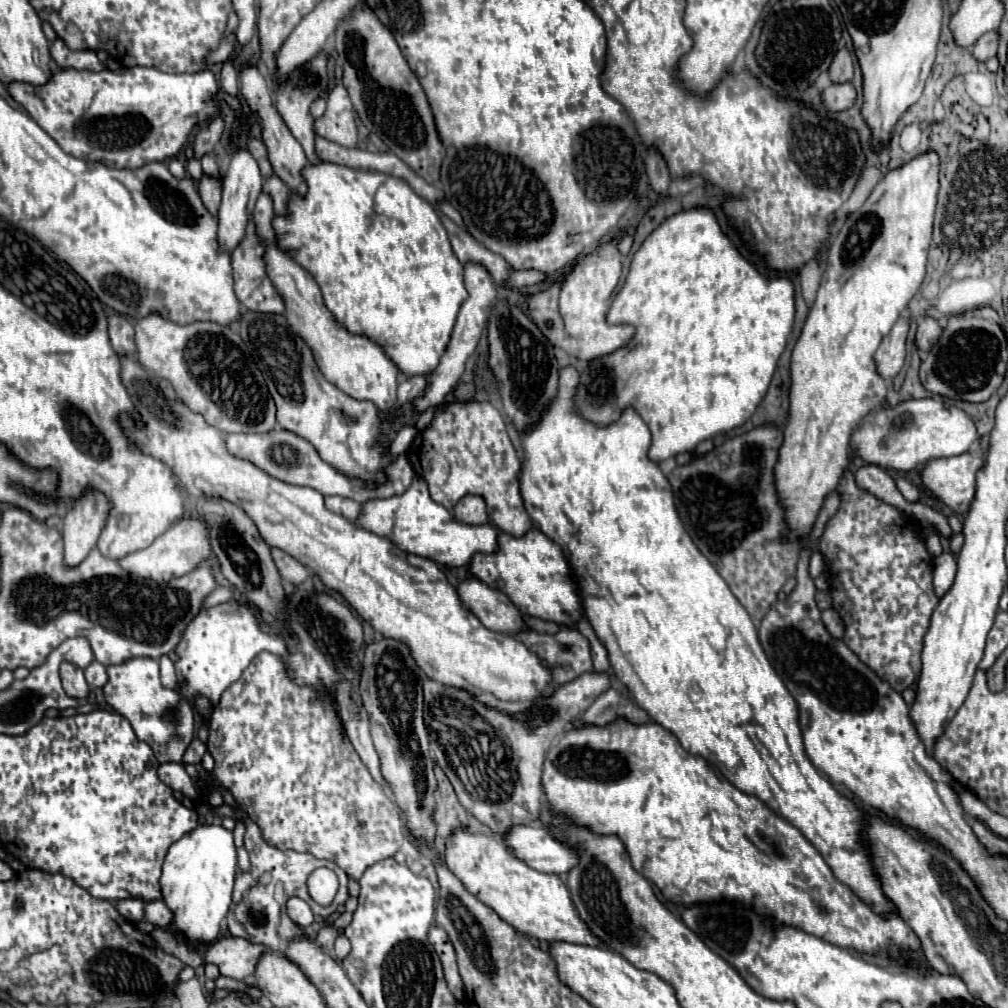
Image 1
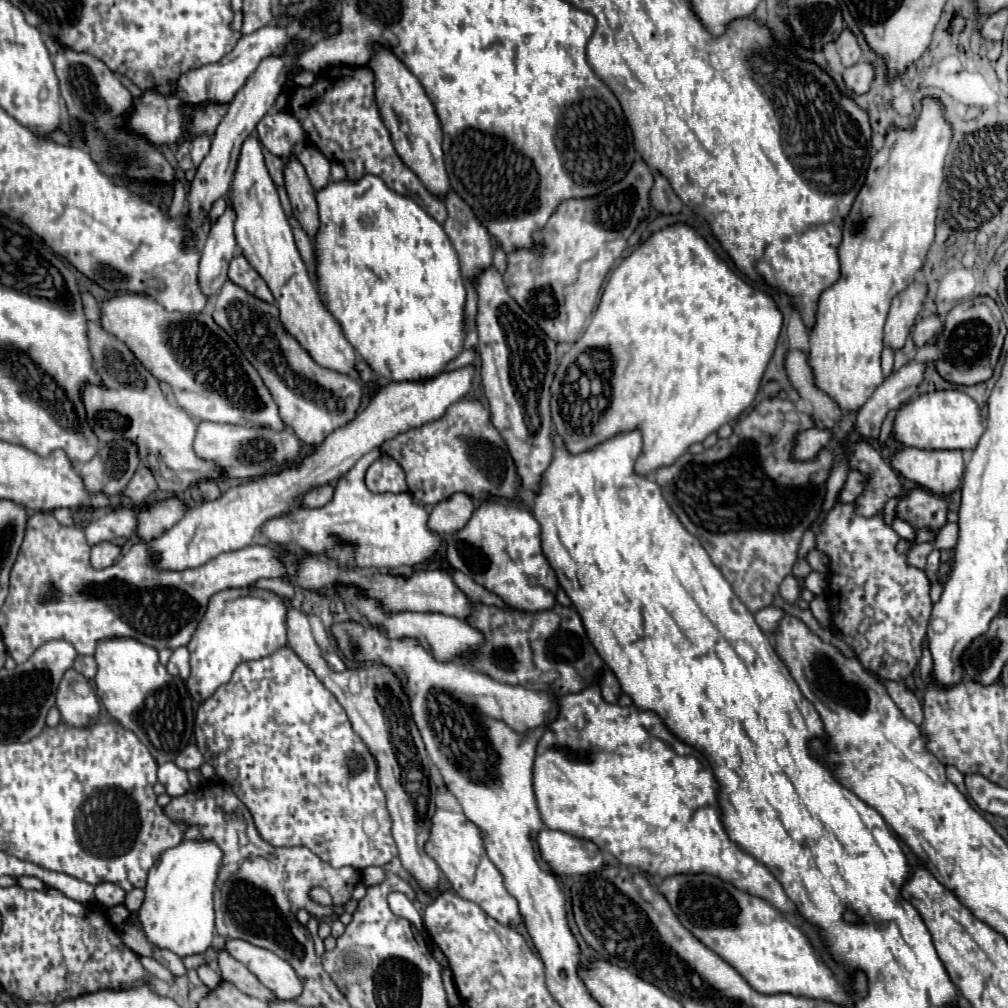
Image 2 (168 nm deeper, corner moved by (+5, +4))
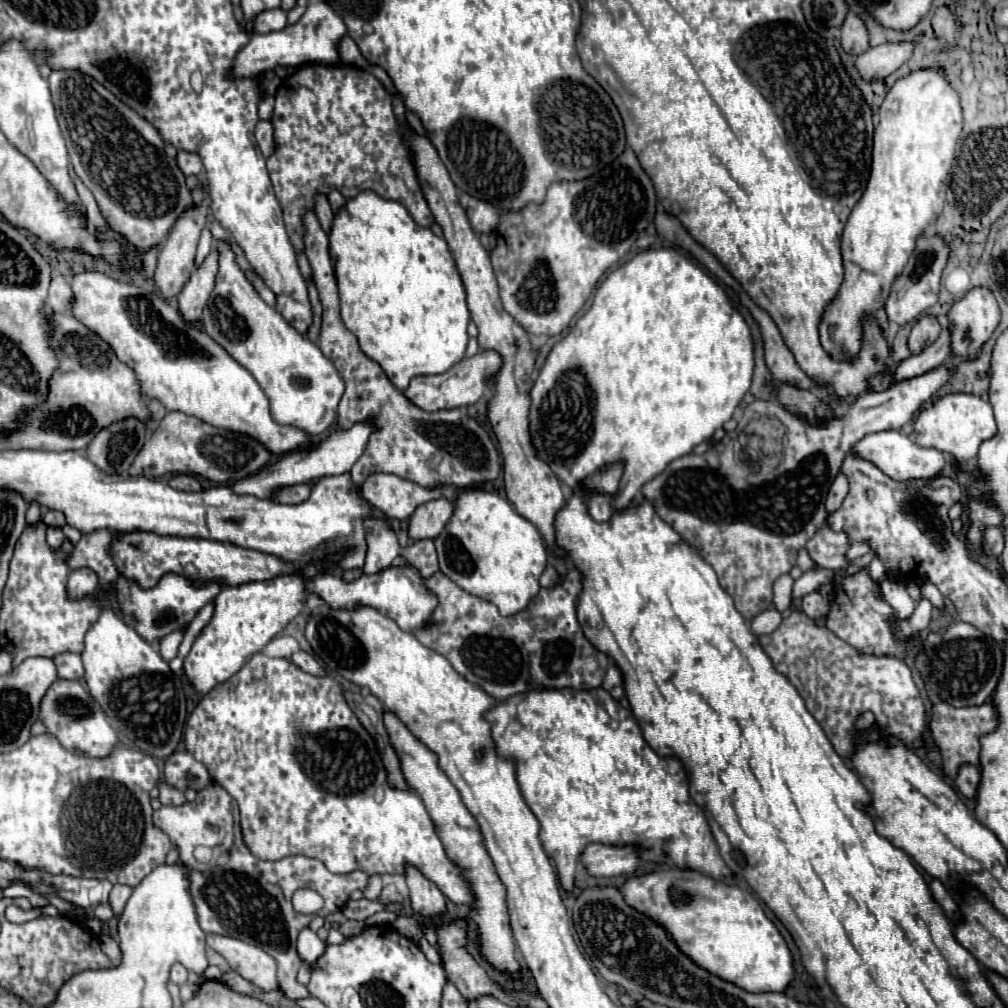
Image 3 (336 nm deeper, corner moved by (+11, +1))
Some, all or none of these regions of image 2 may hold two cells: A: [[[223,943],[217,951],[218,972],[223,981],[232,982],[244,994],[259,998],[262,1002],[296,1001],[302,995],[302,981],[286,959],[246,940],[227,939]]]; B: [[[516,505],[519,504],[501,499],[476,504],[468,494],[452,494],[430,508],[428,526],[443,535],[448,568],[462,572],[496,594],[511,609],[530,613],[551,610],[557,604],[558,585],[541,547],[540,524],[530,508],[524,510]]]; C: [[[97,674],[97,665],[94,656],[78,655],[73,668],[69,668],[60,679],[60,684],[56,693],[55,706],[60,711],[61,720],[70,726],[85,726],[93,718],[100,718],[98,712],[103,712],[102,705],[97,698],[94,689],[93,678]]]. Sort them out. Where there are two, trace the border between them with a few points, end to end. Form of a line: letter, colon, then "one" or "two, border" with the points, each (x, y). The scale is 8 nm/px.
A: two, border (223, 947), (251, 973), (277, 1000)
B: two, border (477, 504), (462, 527), (454, 532), (451, 531), (443, 535)
C: two, border (73, 666), (82, 675), (91, 682)

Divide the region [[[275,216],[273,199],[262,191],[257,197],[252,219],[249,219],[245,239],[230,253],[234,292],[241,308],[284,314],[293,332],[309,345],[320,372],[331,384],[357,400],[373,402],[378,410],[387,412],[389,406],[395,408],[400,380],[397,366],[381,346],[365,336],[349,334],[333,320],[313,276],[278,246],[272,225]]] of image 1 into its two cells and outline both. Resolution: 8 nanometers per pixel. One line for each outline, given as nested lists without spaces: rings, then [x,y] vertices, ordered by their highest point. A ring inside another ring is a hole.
[[[262,191],[257,197],[252,219],[255,232],[265,245],[263,260],[267,276],[283,299],[284,315],[289,326],[309,345],[320,372],[331,384],[335,384],[345,394],[357,400],[373,402],[378,410],[387,412],[389,406],[391,409],[395,408],[400,380],[397,366],[389,360],[381,346],[365,336],[349,334],[343,326],[333,320],[333,315],[323,303],[321,290],[313,276],[278,246],[272,225],[275,216],[273,199]]]
[[[249,219],[245,239],[233,249],[231,256],[232,278],[235,296],[239,299],[241,308],[268,314],[284,314],[285,304],[277,290],[275,290],[265,269],[263,254],[265,245],[255,232],[253,219]]]

